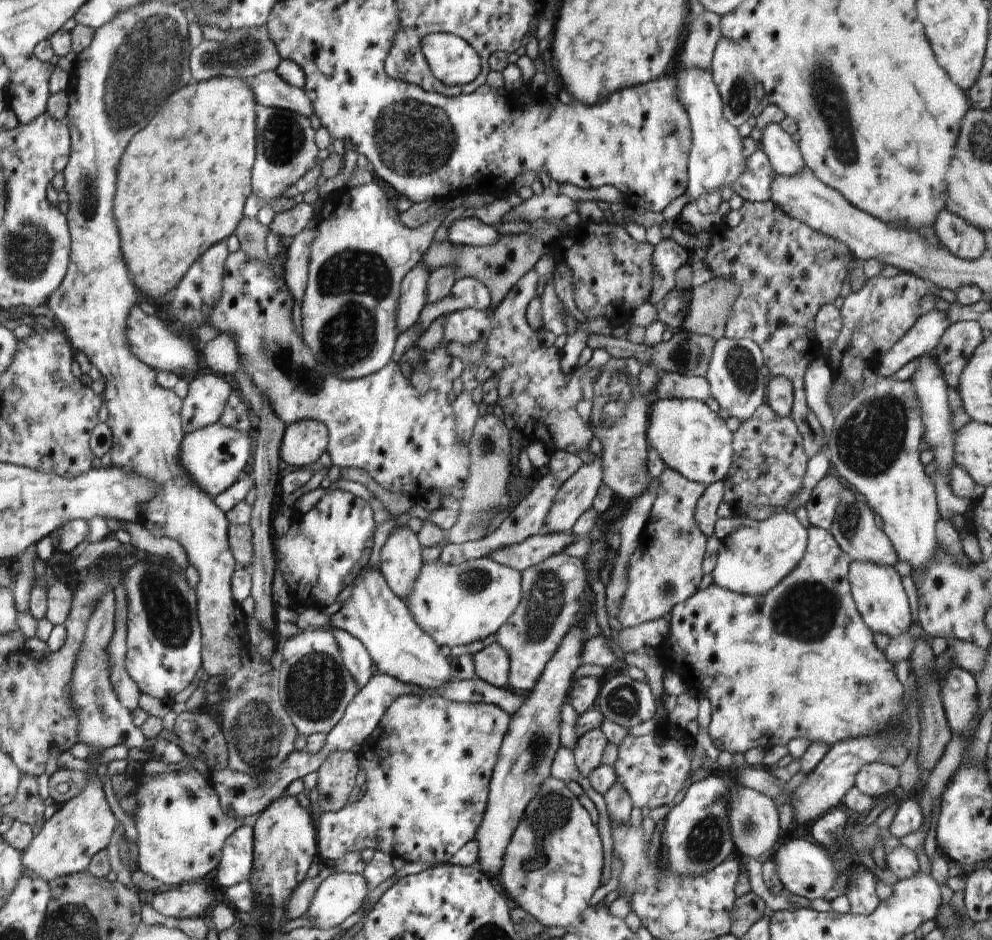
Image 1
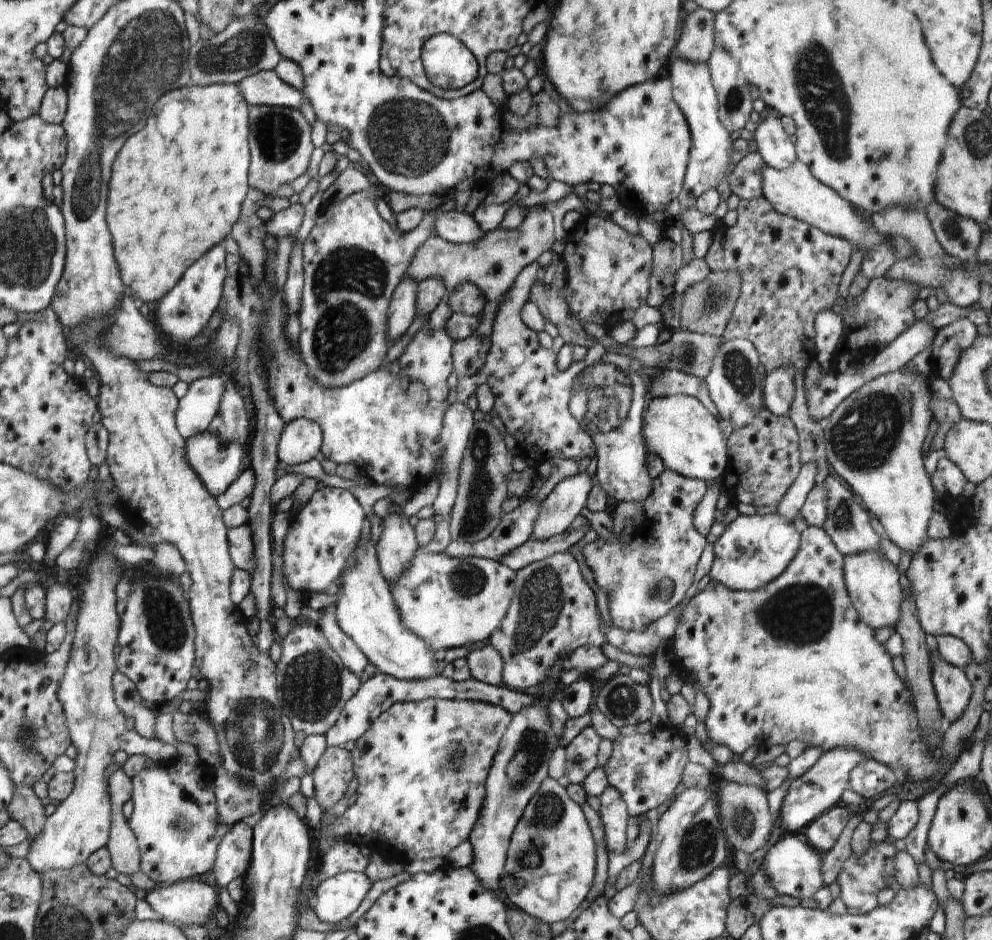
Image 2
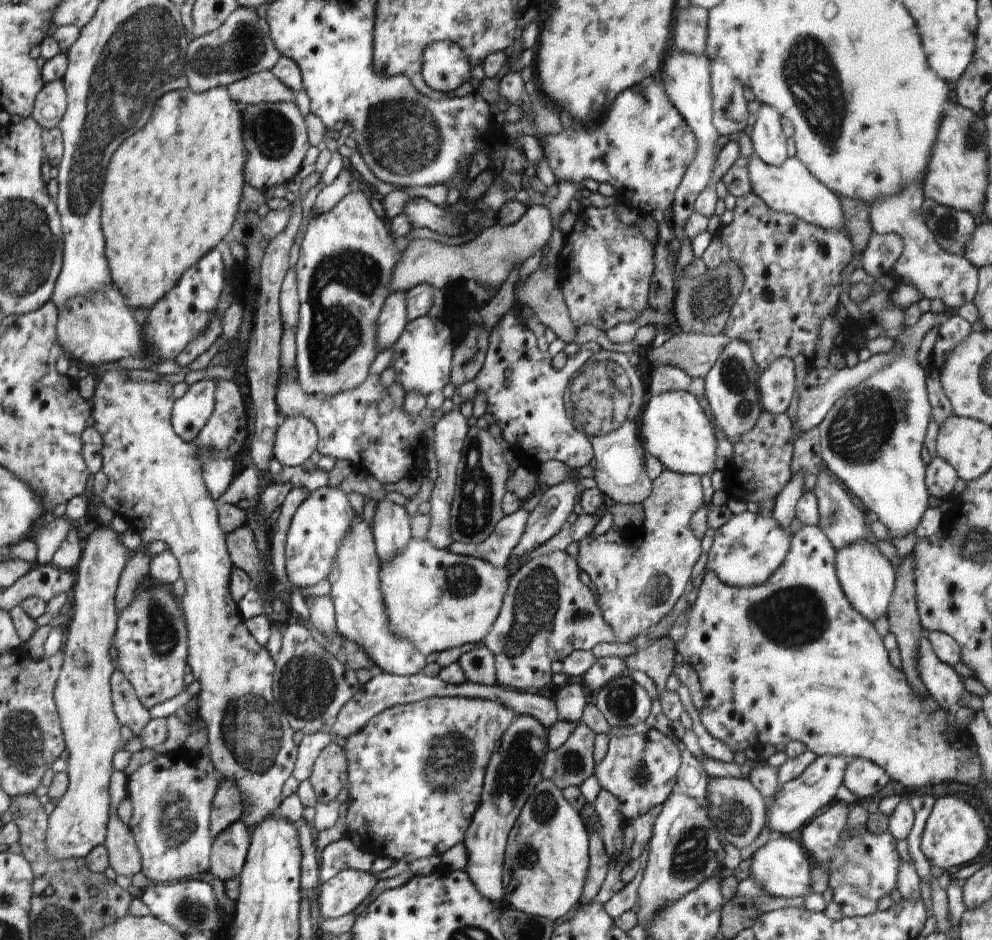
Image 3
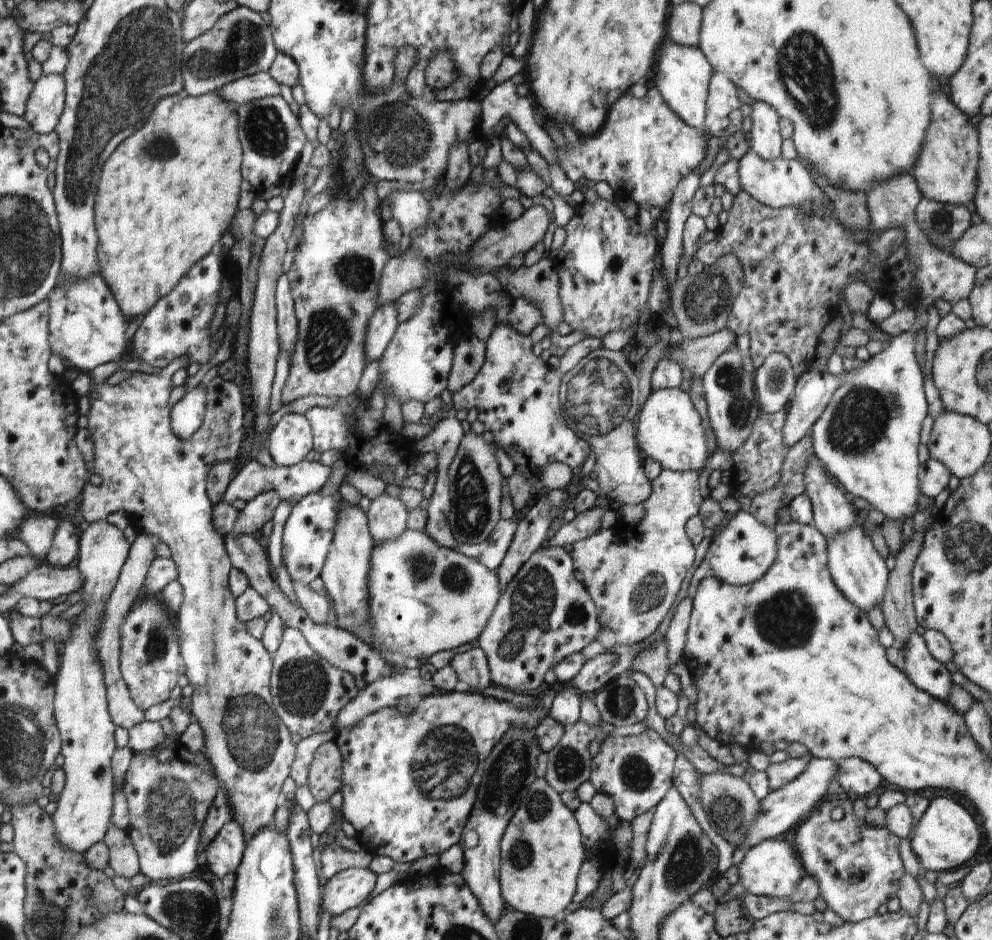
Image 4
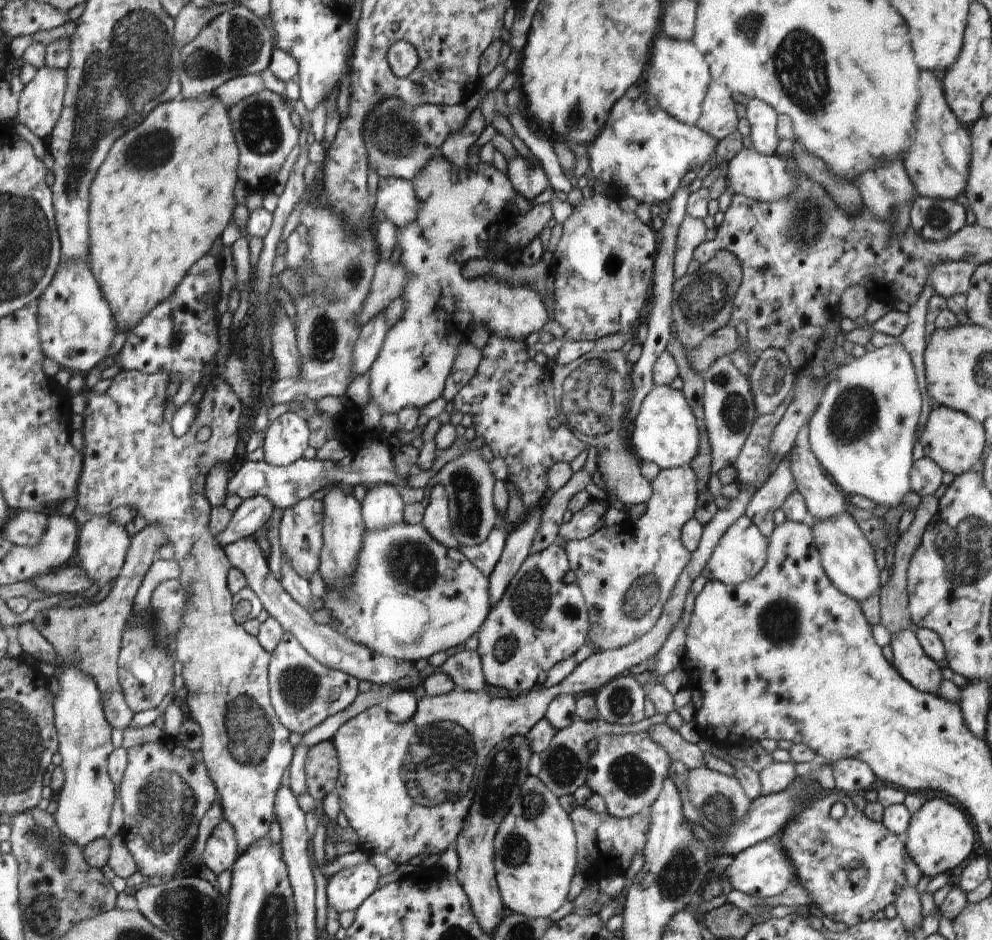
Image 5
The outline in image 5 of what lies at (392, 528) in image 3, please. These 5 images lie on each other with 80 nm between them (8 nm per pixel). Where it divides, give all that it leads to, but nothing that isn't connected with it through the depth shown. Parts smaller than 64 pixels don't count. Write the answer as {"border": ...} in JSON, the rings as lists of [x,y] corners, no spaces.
{"border":[[[375,485],[367,490],[363,505],[363,518],[367,530],[382,530],[404,522],[405,504],[394,485]]]}

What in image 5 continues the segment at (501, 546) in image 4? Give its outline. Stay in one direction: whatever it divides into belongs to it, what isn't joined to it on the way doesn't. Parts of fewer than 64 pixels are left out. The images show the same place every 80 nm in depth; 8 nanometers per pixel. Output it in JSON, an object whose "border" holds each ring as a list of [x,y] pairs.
{"border":[[[504,522],[490,532],[487,540],[477,546],[460,546],[463,555],[466,555],[471,560],[474,566],[478,567],[488,577],[494,572],[496,564],[500,561],[506,540],[512,527],[508,527]]]}

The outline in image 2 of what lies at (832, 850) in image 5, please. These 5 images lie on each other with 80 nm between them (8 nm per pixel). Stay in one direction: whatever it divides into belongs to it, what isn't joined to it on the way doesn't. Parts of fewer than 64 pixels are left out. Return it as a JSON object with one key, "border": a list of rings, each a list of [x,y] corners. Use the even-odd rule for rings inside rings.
{"border":[[[834,805],[806,827],[810,846],[825,855],[838,840],[850,815],[845,806]],[[890,836],[878,844],[871,841],[862,856],[851,855],[842,864],[835,881],[840,885],[842,902],[851,915],[863,915],[874,910],[878,906],[877,892],[889,887],[888,880],[896,872],[895,856],[898,852],[893,842]]]}

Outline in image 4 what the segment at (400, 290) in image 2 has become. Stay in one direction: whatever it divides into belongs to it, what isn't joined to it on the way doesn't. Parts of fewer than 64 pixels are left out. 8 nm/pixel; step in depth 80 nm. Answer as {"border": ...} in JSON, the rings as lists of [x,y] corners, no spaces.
{"border":[[[393,303],[378,306],[374,314],[369,318],[366,327],[366,338],[364,339],[366,365],[374,362],[374,360],[379,360],[384,350],[386,350],[386,346],[392,340],[399,324],[396,307]]]}

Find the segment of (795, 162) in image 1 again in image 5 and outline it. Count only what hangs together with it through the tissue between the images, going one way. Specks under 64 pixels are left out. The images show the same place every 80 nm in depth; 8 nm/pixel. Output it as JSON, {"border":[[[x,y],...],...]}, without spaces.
{"border":[[[750,99],[746,104],[746,116],[750,124],[752,148],[764,156],[776,155],[779,145],[777,136],[777,113],[772,106],[759,99]]]}

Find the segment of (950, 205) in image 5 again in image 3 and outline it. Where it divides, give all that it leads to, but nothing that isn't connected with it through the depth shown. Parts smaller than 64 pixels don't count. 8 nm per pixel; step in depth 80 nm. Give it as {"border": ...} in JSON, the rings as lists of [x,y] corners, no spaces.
{"border":[[[928,197],[923,200],[921,215],[936,244],[946,252],[963,258],[964,247],[976,228],[974,215],[936,204]]]}

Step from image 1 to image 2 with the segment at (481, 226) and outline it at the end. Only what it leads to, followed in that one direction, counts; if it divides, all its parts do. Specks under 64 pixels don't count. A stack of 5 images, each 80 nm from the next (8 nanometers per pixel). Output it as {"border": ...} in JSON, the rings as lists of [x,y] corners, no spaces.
{"border":[[[433,210],[435,215],[434,234],[451,243],[471,243],[481,239],[483,233],[471,214],[463,212]]]}

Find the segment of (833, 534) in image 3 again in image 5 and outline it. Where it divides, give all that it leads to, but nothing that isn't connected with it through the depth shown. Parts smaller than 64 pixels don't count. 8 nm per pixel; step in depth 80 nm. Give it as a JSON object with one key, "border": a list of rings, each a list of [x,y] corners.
{"border":[[[804,424],[804,426],[800,428],[791,452],[792,474],[794,474],[794,480],[796,480],[796,491],[802,494],[806,502],[806,507],[808,508],[808,516],[803,524],[811,527],[814,522],[822,522],[822,520],[834,518],[834,516],[838,516],[838,514],[842,514],[842,512],[848,510],[849,507],[845,505],[847,496],[830,482],[828,476],[824,474],[820,462],[818,462],[816,456],[814,456],[810,449],[807,424]]]}

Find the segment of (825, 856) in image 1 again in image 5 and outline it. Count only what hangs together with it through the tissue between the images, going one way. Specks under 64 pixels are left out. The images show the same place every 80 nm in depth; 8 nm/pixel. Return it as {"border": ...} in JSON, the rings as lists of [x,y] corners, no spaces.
{"border":[[[768,840],[758,842],[733,858],[733,864],[730,864],[725,871],[733,891],[765,899],[778,896],[795,882],[795,869],[778,842],[768,842]]]}

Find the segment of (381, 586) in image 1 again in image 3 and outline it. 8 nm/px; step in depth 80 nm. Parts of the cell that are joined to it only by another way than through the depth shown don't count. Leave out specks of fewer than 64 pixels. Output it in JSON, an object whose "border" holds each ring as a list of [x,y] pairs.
{"border":[[[356,517],[347,536],[339,542],[335,564],[327,576],[337,632],[358,643],[381,672],[404,676],[420,673],[427,664],[425,656],[415,648],[415,644],[399,639],[388,628],[387,608],[383,591],[379,588],[379,561],[374,531],[364,519]]]}

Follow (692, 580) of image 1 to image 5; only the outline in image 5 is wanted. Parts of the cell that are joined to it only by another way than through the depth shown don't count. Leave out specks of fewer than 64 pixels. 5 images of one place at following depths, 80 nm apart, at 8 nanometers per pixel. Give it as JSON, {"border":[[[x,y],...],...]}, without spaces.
{"border":[[[690,466],[682,468],[661,469],[651,483],[652,496],[646,502],[644,515],[636,521],[636,530],[626,532],[620,525],[601,527],[595,534],[582,540],[568,541],[564,550],[567,551],[572,572],[576,574],[576,584],[583,591],[584,599],[591,607],[592,630],[589,643],[595,650],[617,650],[628,646],[648,634],[660,614],[664,604],[668,602],[678,576],[686,568],[692,552],[684,546],[683,527],[691,521],[696,510],[698,499],[696,473]]]}

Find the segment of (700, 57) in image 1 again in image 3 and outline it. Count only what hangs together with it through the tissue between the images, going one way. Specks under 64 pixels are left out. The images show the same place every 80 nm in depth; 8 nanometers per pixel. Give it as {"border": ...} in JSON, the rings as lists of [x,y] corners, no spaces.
{"border":[[[694,5],[677,12],[673,34],[675,50],[705,54],[708,11]]]}

